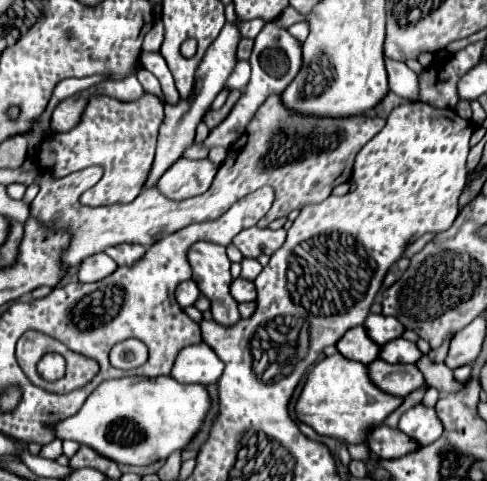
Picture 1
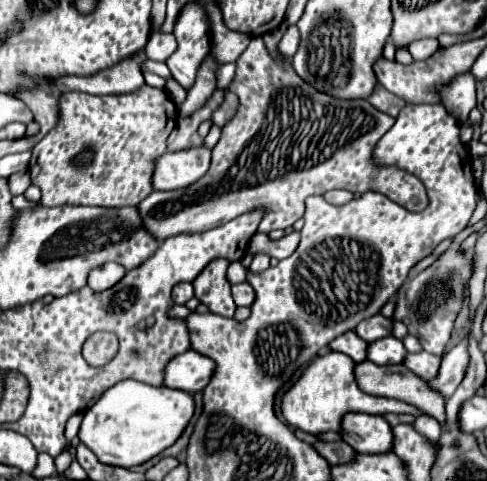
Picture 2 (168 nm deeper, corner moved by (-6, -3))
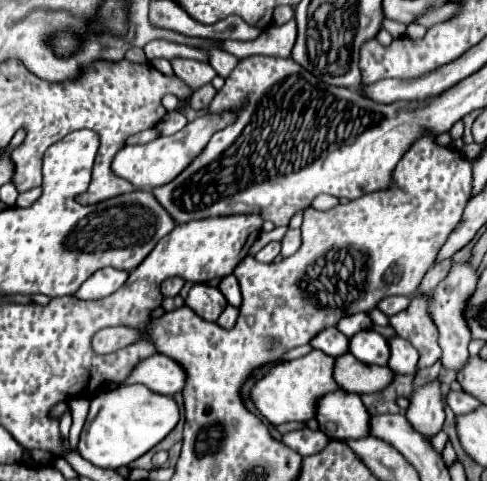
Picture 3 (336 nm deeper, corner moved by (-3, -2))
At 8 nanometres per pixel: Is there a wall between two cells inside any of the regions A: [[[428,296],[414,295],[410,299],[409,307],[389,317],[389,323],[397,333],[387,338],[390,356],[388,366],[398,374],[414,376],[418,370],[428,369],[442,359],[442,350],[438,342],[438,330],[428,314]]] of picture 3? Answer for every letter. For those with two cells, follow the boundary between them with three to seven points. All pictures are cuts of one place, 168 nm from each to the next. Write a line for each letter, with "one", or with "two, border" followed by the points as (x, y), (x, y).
A: two, border (397, 335), (406, 339), (418, 353), (417, 370)

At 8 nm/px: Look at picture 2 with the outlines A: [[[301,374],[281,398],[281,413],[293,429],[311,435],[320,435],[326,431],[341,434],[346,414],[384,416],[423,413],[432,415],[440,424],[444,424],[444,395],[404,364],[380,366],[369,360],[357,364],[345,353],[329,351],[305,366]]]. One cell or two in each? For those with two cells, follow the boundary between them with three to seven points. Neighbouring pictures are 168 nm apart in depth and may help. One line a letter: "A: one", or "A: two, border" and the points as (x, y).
A: two, border (356, 363), (355, 381), (361, 390), (407, 402), (418, 412)

